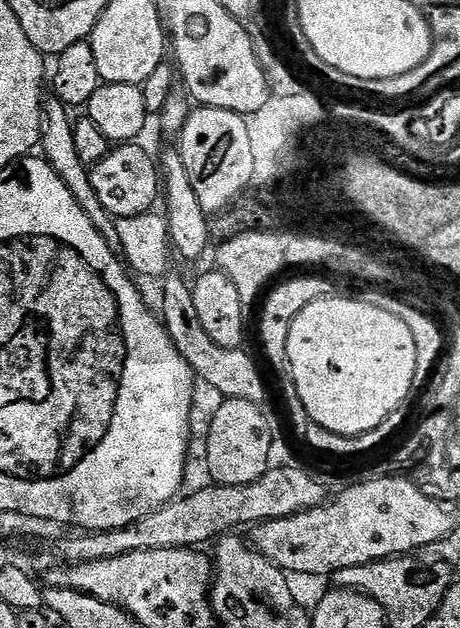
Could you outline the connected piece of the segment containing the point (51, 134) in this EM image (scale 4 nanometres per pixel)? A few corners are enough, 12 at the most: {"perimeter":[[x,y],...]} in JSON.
{"perimeter":[[43,100],[41,155],[116,253],[121,237],[77,155],[75,124]]}

